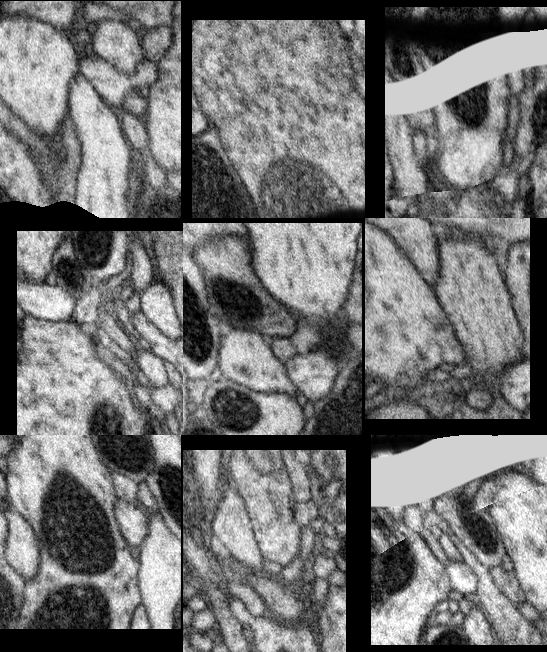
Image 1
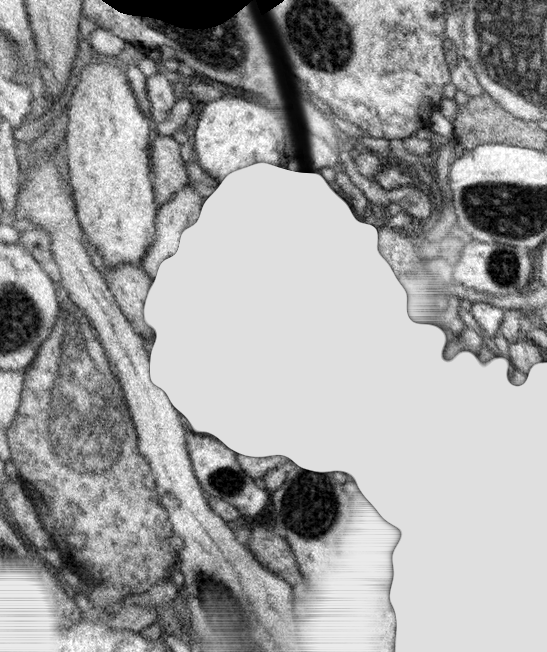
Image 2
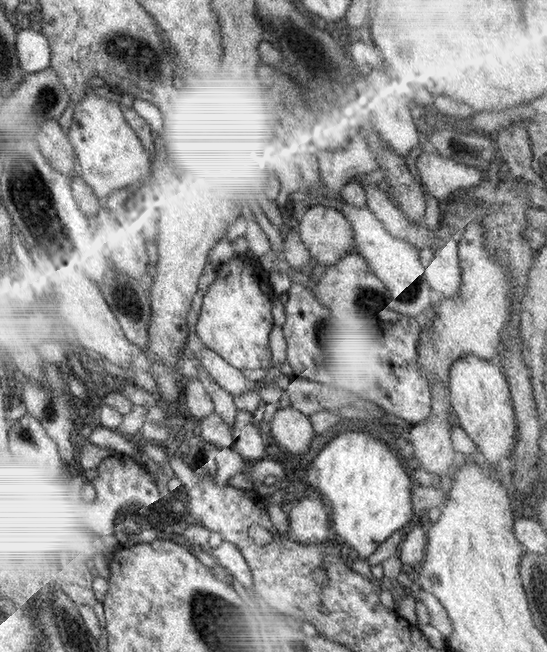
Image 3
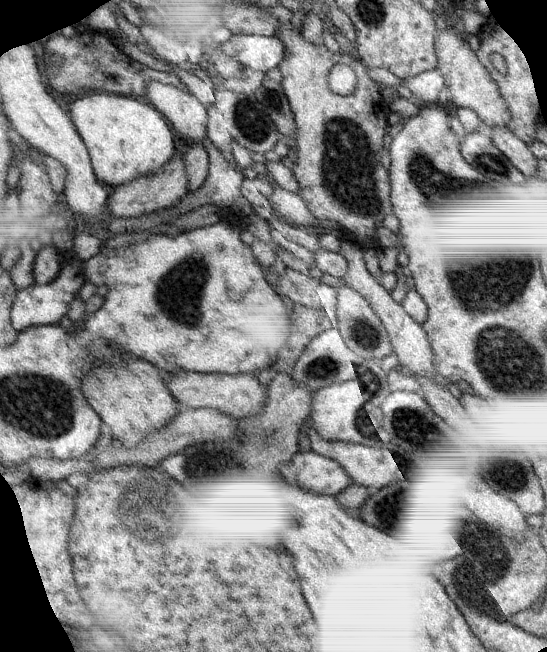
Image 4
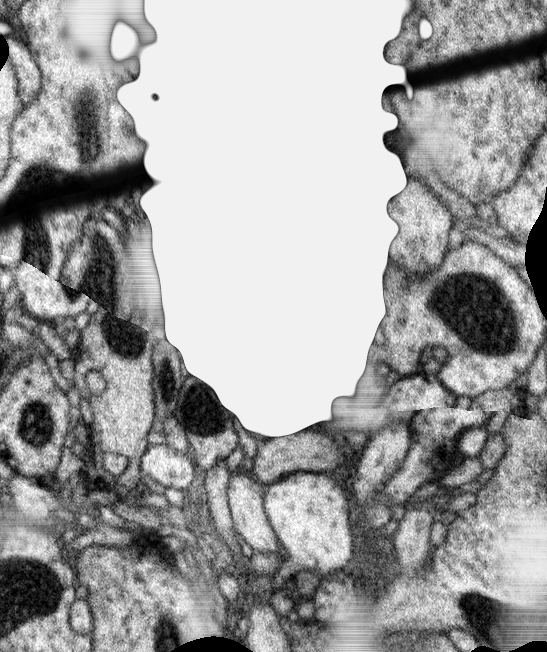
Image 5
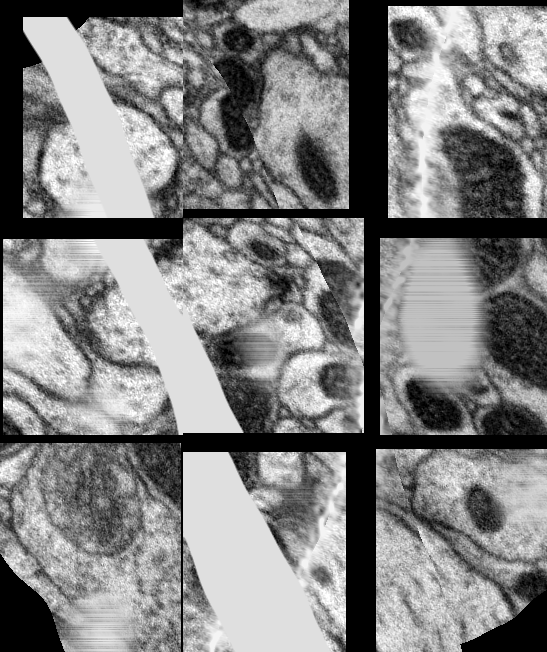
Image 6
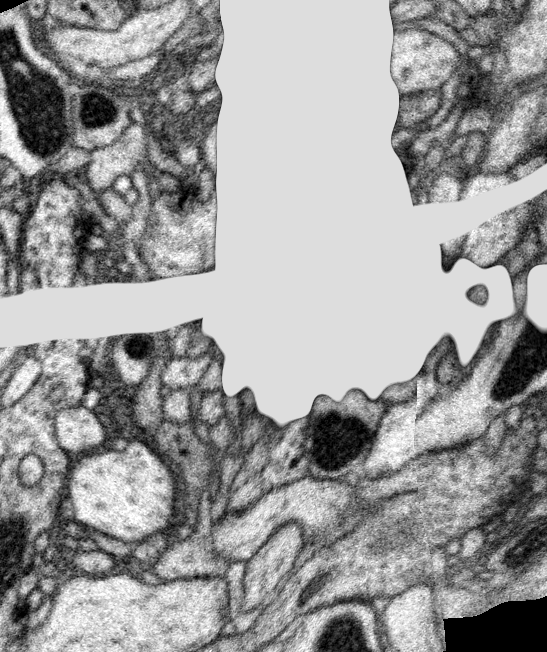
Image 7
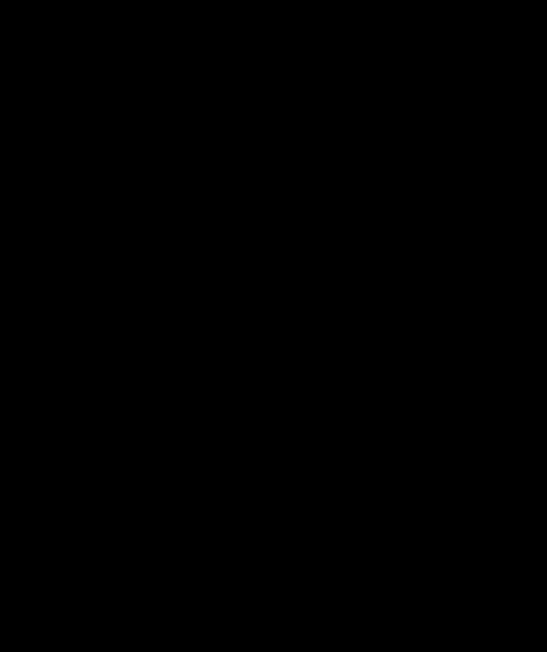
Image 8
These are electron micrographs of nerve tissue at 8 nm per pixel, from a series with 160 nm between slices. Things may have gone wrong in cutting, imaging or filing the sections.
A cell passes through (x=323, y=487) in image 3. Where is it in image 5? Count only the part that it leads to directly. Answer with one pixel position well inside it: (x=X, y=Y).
(x=309, y=512)

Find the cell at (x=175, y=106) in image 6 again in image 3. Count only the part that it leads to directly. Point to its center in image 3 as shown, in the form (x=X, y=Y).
(x=308, y=522)

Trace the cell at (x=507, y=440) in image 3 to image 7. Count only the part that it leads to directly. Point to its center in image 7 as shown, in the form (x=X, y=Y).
(x=276, y=558)

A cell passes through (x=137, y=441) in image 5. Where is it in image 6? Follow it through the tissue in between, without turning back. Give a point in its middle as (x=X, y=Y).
(x=310, y=132)

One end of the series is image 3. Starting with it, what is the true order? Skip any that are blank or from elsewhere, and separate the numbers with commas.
3, 7, 2, 6, 1, 4, 5

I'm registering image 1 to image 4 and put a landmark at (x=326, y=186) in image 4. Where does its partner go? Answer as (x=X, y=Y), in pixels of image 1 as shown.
(x=404, y=568)

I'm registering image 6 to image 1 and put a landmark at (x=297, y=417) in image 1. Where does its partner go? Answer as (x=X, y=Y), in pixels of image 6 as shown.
(x=294, y=394)

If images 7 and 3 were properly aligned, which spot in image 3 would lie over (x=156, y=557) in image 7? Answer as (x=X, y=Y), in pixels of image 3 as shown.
(x=414, y=491)

